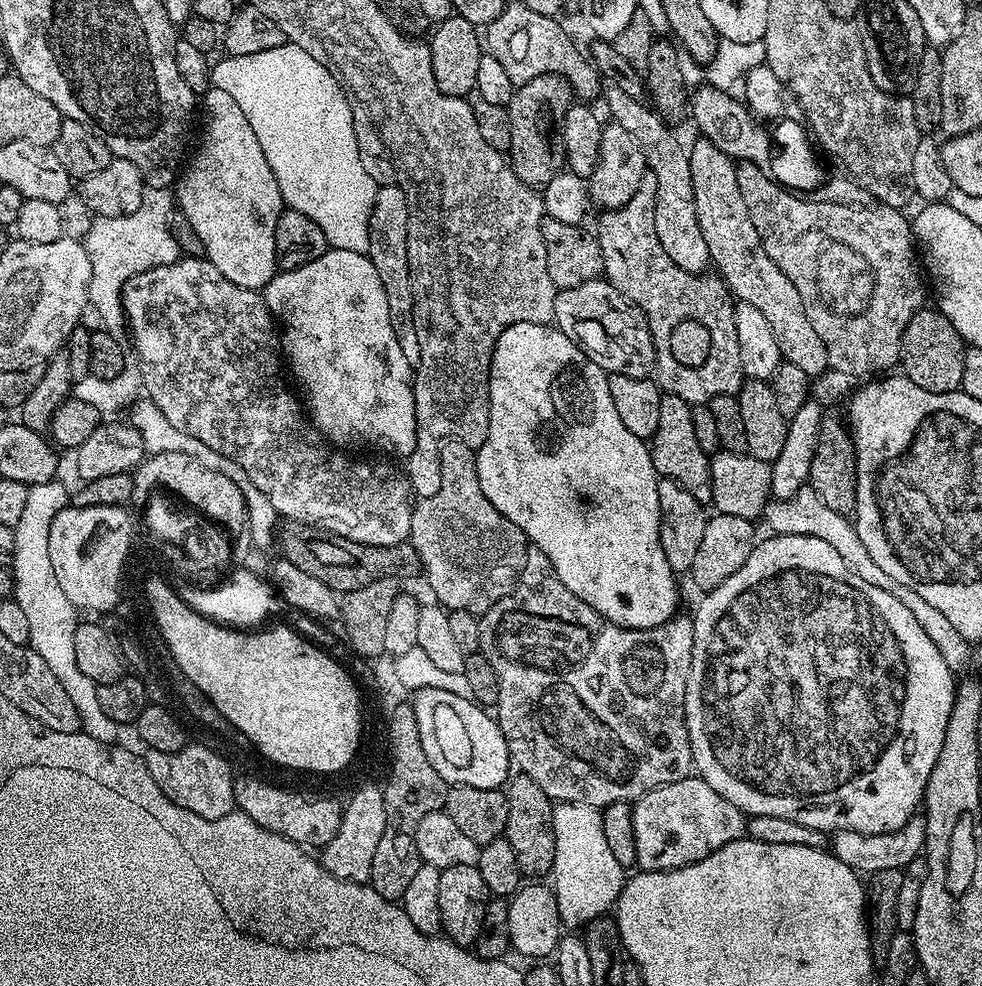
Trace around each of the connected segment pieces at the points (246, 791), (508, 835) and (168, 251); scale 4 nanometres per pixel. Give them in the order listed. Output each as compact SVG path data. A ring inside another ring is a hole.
M261 778L243 780L238 786L234 786L233 790L239 797L240 804L248 809L248 816L253 824L262 826L274 834L282 834L295 844L320 850L330 842L330 838L334 838L334 834L338 834L342 808L332 796L324 800L318 794L307 796L304 792L291 792L288 788L267 784Z
M516 774L506 784L506 826L503 839L514 846L521 873L528 878L544 878L552 871L554 862L554 830L552 829L553 801L534 778Z
M145 187L142 206L134 214L118 218L97 216L91 222L88 233L82 236L86 254L90 258L90 286L88 302L98 315L104 319L103 327L108 330L123 329L124 283L138 272L145 272L154 266L172 264L181 259L182 253L174 234L170 230L170 214L174 210L174 196L167 188Z

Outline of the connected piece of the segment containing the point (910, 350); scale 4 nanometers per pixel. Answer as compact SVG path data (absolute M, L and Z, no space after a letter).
M935 306L919 308L906 322L906 330L900 343L900 363L903 375L914 382L914 386L922 386L922 390L931 392L954 392L962 382L962 362L965 350L964 339L954 330L950 318L942 314Z

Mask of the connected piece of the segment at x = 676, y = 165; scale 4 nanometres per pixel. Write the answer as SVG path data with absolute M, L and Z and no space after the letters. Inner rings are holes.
M614 86L605 89L605 98L611 121L633 135L639 150L642 151L647 171L654 174L654 228L663 252L680 269L696 275L705 273L711 265L709 246L702 238L702 228L698 226L693 178L685 145L683 148L679 138L673 133L675 131L647 103L632 98L630 94Z

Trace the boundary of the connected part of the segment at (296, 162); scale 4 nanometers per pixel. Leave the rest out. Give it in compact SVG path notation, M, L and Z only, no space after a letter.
M291 42L274 50L262 50L262 54L223 59L211 65L211 87L226 90L226 94L231 94L234 102L238 102L242 114L246 114L246 122L250 122L258 137L258 146L262 146L262 154L266 154L274 178L278 178L278 190L285 205L298 210L298 214L306 214L306 218L314 218L322 234L326 234L329 248L367 253L370 210L374 210L378 185L366 174L366 166L362 166L358 142L354 138L352 111L339 80L329 73L323 62L310 58L304 48Z

